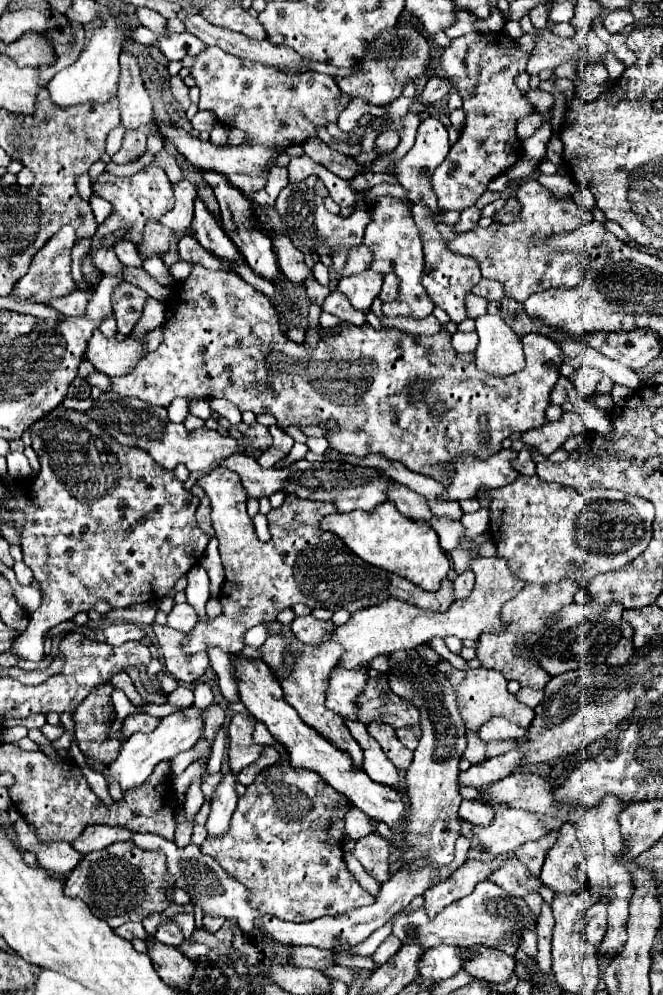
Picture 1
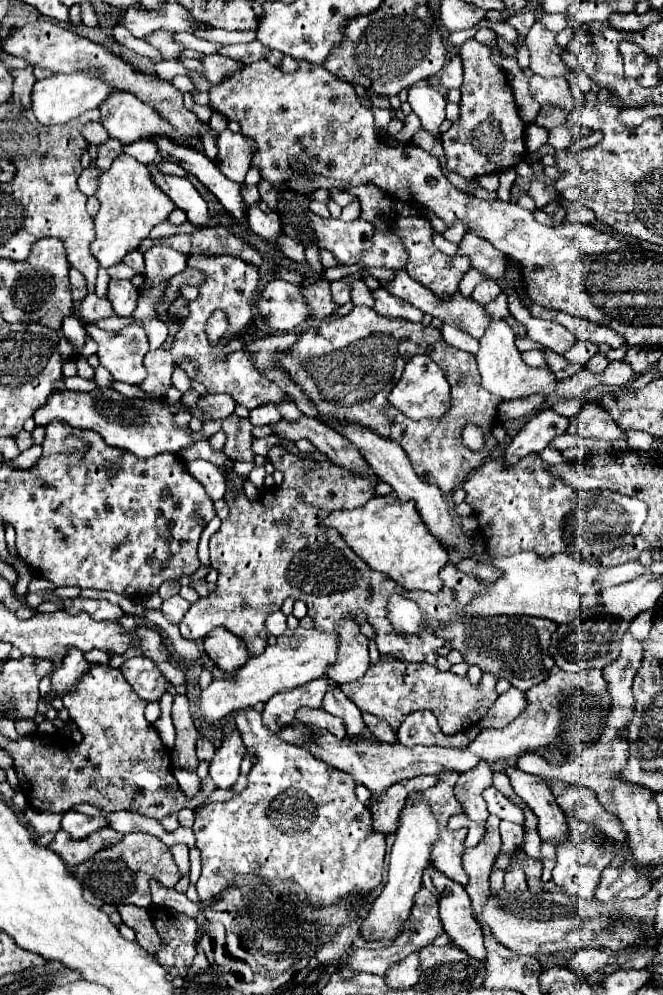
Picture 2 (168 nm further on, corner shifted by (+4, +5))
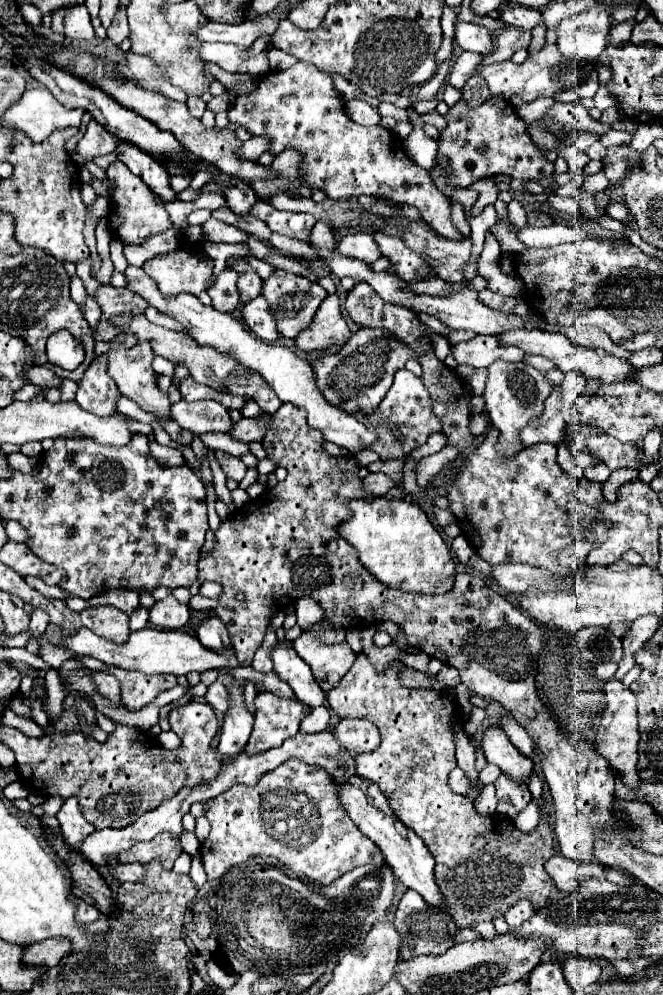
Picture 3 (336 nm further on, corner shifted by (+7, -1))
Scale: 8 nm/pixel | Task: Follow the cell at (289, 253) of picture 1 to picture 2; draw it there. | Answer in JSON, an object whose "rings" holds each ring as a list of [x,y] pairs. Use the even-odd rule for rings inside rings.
{"rings":[[[264,202],[258,204],[250,204],[246,206],[246,220],[250,224],[250,228],[262,236],[264,240],[276,244],[276,238],[280,236],[280,218],[276,212],[272,212]]]}

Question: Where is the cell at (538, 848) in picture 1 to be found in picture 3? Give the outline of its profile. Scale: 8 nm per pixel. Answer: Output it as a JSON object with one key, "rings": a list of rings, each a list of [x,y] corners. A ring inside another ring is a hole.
{"rings":[[[517,900],[513,904],[513,908],[509,908],[509,912],[505,914],[505,920],[507,920],[509,926],[519,926],[531,914],[533,914],[533,904],[529,904],[527,900]]]}

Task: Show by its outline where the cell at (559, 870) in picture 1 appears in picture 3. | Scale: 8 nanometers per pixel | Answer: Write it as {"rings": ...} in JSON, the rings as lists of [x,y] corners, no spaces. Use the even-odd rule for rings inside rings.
{"rings":[[[489,728],[483,736],[481,746],[487,762],[499,766],[499,770],[511,780],[527,784],[529,776],[533,774],[533,762],[515,750],[515,746],[509,742],[501,728]]]}

